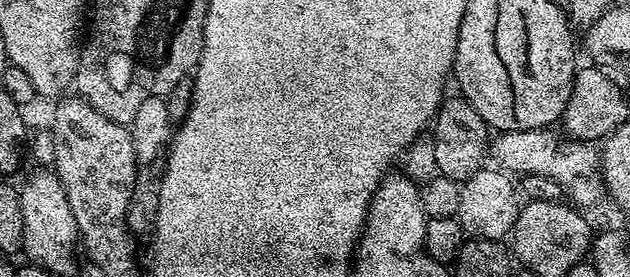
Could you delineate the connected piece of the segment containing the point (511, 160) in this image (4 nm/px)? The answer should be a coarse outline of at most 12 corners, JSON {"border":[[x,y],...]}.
{"border":[[555,128],[497,132],[490,157],[509,175],[561,185],[577,206],[605,196],[595,144]]}

